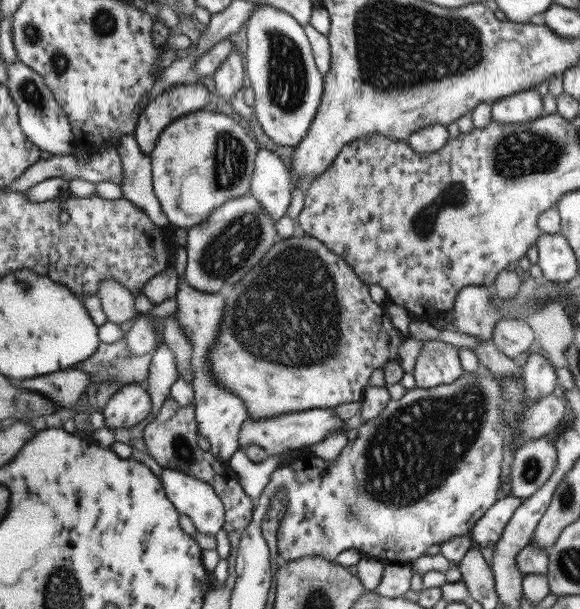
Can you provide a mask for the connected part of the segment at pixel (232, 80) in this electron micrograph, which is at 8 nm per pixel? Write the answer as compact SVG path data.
M233 48L231 54L227 54L223 58L223 62L217 66L213 73L215 92L228 101L239 88L243 88L241 84L244 72L241 64L241 56L236 48Z

